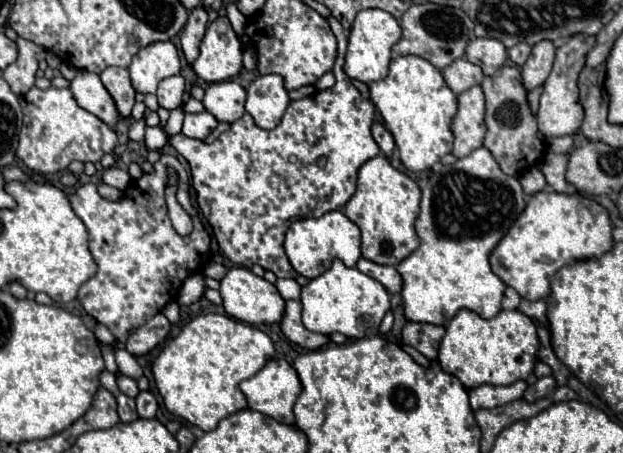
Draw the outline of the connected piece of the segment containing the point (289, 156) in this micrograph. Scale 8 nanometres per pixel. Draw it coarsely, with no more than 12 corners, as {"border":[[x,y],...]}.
{"border":[[343,73],[271,131],[181,137],[223,255],[297,277],[285,229],[341,209],[379,155]]}

